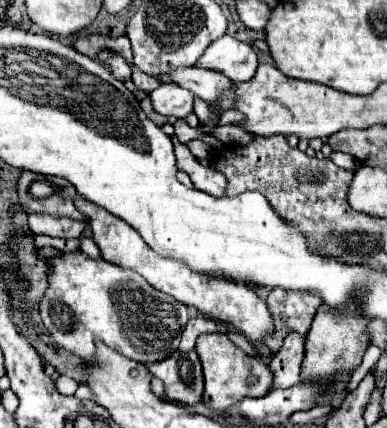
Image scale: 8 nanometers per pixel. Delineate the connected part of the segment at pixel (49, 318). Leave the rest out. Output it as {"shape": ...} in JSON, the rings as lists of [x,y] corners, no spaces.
{"shape":[[[81,250],[53,256],[49,258],[49,266],[51,266],[51,274],[47,276],[49,288],[45,290],[39,302],[39,314],[45,328],[49,330],[49,334],[55,338],[55,342],[61,348],[69,350],[81,360],[87,360],[87,358],[93,358],[95,338],[99,338],[109,348],[149,366],[151,362],[161,362],[163,358],[173,354],[175,348],[179,346],[183,326],[189,320],[189,308],[177,302],[173,296],[163,294],[157,288],[153,288],[137,272],[121,268],[103,258],[89,258]]]}

